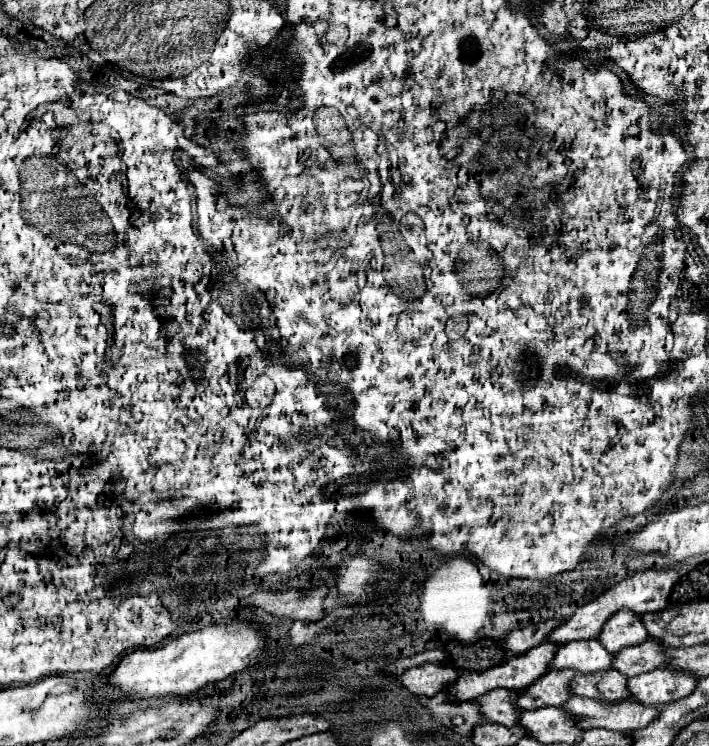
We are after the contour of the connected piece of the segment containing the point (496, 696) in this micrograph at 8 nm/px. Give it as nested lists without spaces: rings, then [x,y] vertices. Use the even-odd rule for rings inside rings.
[[[504,688],[492,690],[492,692],[476,698],[476,704],[480,706],[480,714],[484,716],[484,720],[502,724],[506,728],[512,728],[520,714],[520,710],[512,706],[512,702],[514,702],[512,692],[504,690]]]

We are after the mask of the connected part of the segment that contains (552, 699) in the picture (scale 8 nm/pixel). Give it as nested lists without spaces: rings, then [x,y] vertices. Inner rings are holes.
[[[552,670],[546,672],[542,678],[532,682],[526,690],[518,692],[516,706],[522,710],[536,710],[536,708],[546,708],[546,706],[562,706],[564,700],[568,700],[572,694],[568,692],[568,684],[576,672],[568,670]]]

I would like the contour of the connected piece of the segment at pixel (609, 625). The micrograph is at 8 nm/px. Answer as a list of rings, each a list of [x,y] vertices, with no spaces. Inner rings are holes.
[[[628,610],[614,612],[598,634],[598,642],[608,648],[610,654],[616,654],[620,648],[640,644],[644,640],[648,640],[648,634],[644,624],[640,624],[640,616]]]

